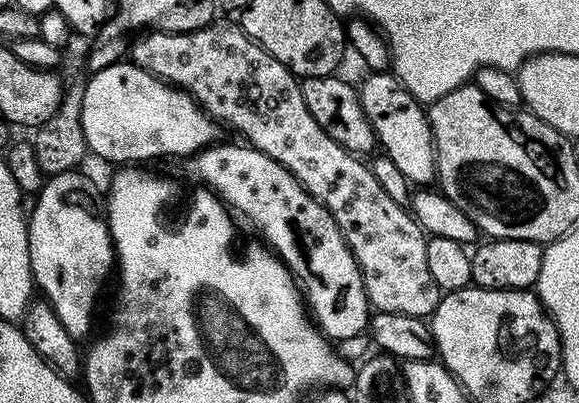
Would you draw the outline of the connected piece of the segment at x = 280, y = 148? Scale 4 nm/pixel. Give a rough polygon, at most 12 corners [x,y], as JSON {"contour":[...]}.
{"contour":[[236,21],[154,30],[186,90],[331,212],[374,311],[430,317],[427,236]]}

